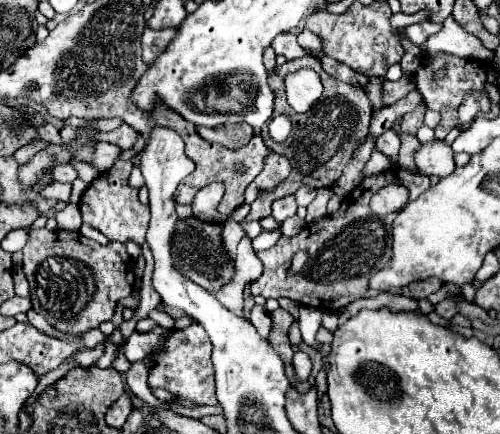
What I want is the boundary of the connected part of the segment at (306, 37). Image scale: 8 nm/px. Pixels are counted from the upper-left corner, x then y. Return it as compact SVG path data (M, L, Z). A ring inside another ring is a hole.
M304 29L304 31L298 35L298 43L300 43L306 51L312 51L314 57L318 57L318 55L324 53L324 51L322 51L322 39L316 37L316 33L312 33L312 31L308 31L308 29Z

